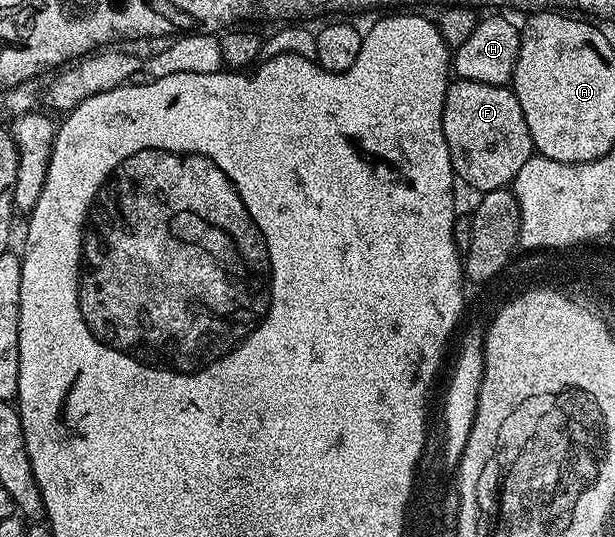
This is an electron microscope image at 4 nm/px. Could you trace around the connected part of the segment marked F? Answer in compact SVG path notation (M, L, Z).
M456 78L447 88L445 105L443 106L443 132L449 145L451 167L460 180L463 179L479 193L495 191L499 187L514 184L517 173L529 161L535 146L529 133L529 125L525 125L525 113L521 111L521 101L517 101L514 90L510 86L498 87L485 85L481 81L469 81Z

